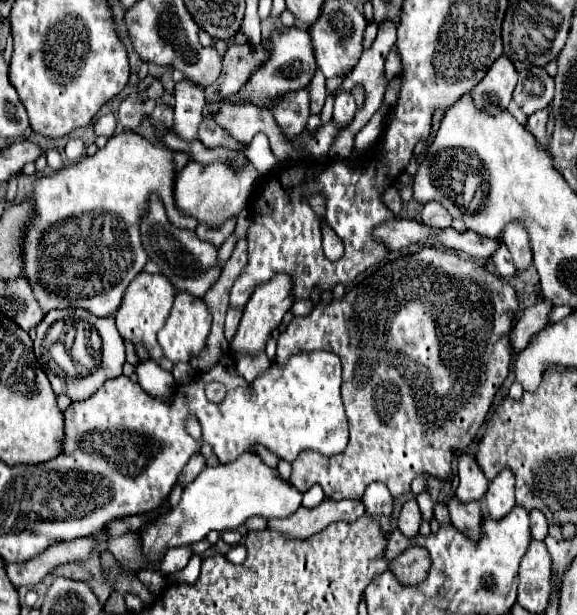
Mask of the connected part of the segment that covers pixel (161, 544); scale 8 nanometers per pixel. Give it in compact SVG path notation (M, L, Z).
M244 452L230 464L204 468L188 486L184 486L182 500L172 512L158 516L152 524L140 530L144 554L152 560L152 564L158 564L164 552L172 546L190 546L206 538L210 530L236 530L252 516L266 520L288 518L298 510L300 502L302 494L292 488L288 480L282 480L280 474L274 468L266 466L258 454Z

